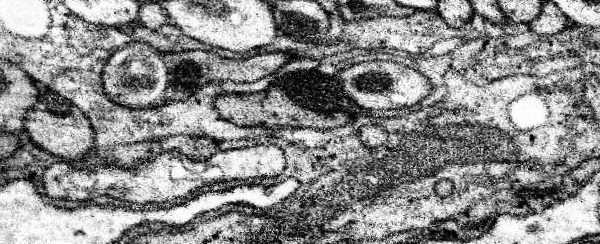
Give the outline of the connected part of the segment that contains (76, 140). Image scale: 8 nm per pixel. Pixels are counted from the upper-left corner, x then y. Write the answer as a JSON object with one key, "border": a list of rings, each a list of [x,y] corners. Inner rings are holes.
{"border":[[[48,89],[40,91],[36,105],[50,105],[50,109],[32,107],[28,111],[28,117],[24,119],[26,133],[34,145],[46,149],[52,155],[64,157],[64,159],[82,159],[88,151],[94,149],[94,131],[90,127],[90,121],[76,105],[72,105],[70,101],[66,101],[64,97]]]}

